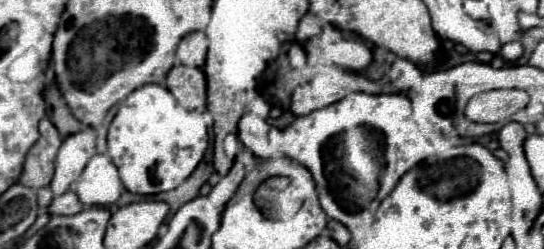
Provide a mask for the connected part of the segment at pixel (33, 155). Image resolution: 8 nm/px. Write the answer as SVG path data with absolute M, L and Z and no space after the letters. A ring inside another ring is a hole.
M48 119L40 121L40 135L42 137L38 139L38 143L30 149L26 157L24 171L20 177L20 183L32 189L50 185L54 177L54 159L62 145L62 137L58 129Z

